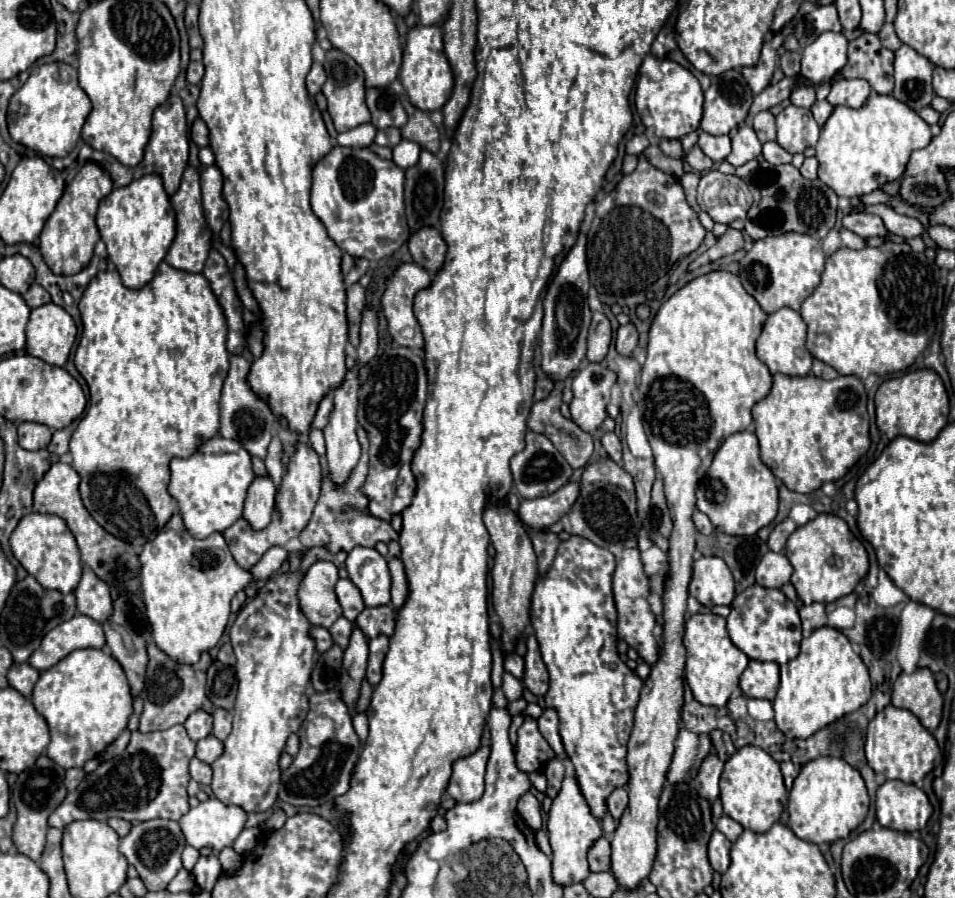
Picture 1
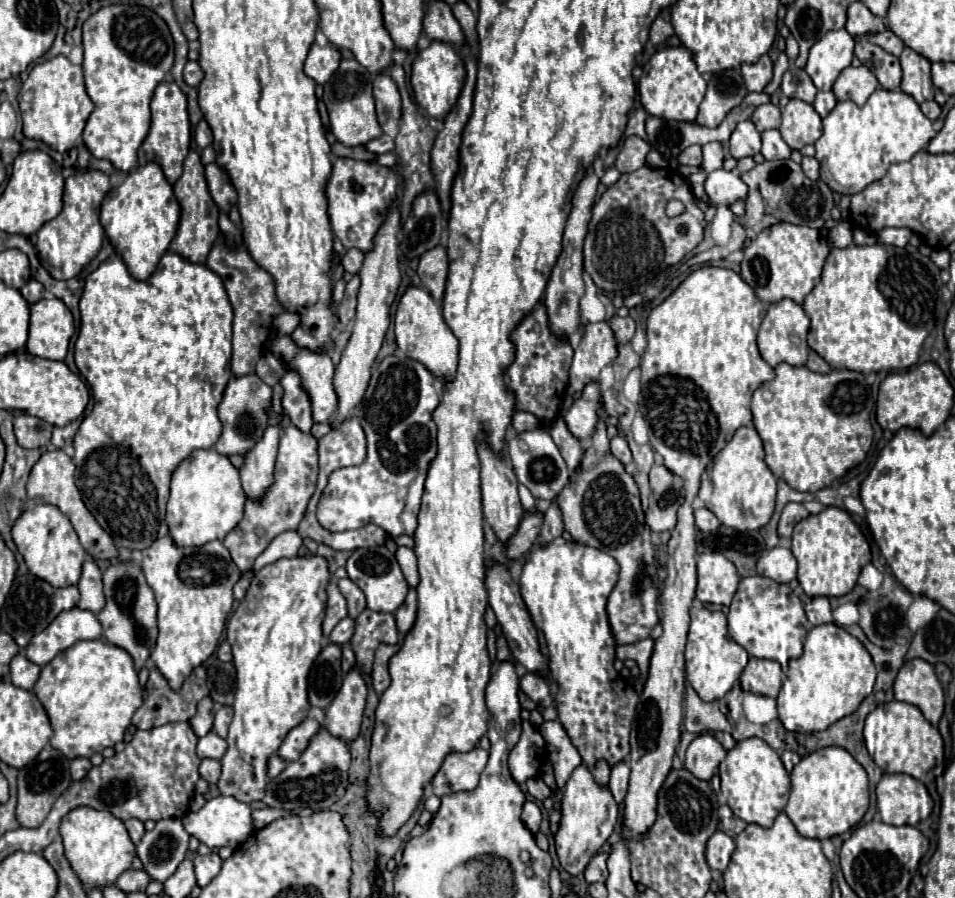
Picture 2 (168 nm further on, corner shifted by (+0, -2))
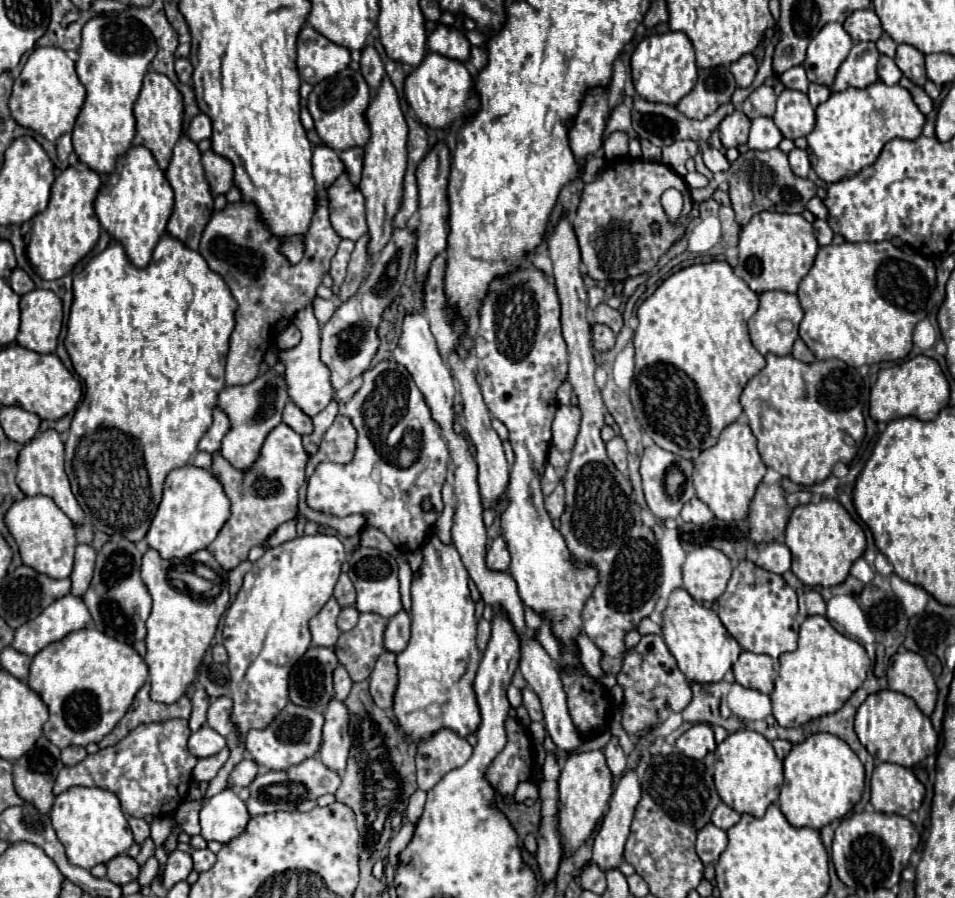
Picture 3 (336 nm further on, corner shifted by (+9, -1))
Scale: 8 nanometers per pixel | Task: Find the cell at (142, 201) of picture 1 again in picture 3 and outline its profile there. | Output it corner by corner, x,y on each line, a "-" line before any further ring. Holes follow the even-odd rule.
131,147
127,155
119,157
115,171
95,199
95,215
101,227
123,245
129,261
143,269
149,265
153,247
165,233
167,221
173,211
173,189
159,169
155,157
145,147

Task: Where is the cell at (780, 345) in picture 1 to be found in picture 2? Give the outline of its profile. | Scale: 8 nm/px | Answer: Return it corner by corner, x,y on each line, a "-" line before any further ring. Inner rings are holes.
784,298
776,304
770,304
766,318
762,320
762,326
758,330
758,348
762,358
770,366
778,366
782,362
788,362
792,366
804,366
808,358
808,344
806,344
806,334
810,328
810,318
802,310
800,304
796,304
790,298

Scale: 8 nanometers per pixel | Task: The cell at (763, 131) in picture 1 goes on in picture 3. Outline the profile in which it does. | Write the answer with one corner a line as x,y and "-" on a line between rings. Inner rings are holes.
761,85
757,87
741,105
741,111
749,117
749,119
757,119
757,117
773,117
775,113
775,93
771,87

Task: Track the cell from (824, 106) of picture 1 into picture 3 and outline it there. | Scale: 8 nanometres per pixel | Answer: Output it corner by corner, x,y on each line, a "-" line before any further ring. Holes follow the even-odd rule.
811,83
811,85
809,85
807,97
809,97
809,101
811,101
811,105
813,105
813,107
817,107
817,105
825,103
825,101
829,99
829,95
831,95
831,91
829,91
825,85
815,85
815,83

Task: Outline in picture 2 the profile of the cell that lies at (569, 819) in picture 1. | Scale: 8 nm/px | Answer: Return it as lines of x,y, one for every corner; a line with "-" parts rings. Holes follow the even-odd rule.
584,764
578,766
572,772
570,780
566,782
564,798
562,798
560,830
554,836
556,852
562,868
572,876
580,874
590,862
590,858
598,852
598,848
602,848
604,842
610,838
610,834
614,832
616,820
618,820
618,804
614,802
612,792
608,788
602,788

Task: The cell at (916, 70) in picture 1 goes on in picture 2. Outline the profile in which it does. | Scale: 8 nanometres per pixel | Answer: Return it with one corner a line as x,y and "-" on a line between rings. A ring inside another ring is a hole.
904,48
902,56
900,56
900,64
902,64
902,72
904,72
900,88
906,94
910,94
918,104
922,104
924,100
932,100
934,84
930,78
930,60
920,56
912,48

